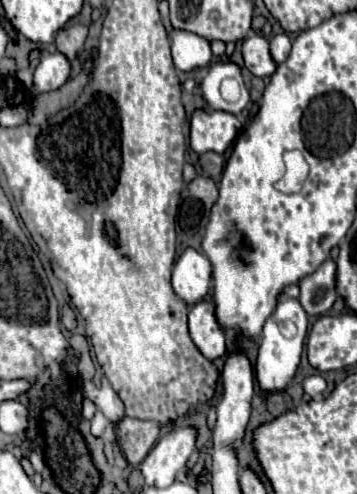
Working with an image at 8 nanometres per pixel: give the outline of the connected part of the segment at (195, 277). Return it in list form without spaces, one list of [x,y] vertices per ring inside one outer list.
[[[187,248],[173,266],[173,290],[189,306],[201,302],[209,294],[211,262],[205,254]]]

